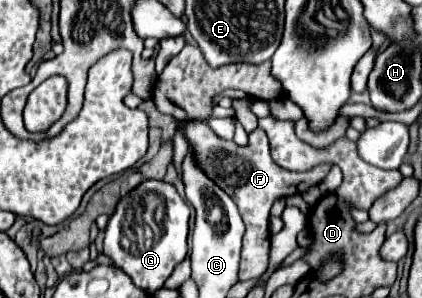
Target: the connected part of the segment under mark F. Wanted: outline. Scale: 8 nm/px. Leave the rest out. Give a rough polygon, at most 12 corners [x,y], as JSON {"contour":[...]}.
{"contour":[[207,124],[183,130],[201,168],[243,216],[239,280],[269,264],[269,210],[307,192],[329,164],[291,172],[261,128],[247,146]]}

